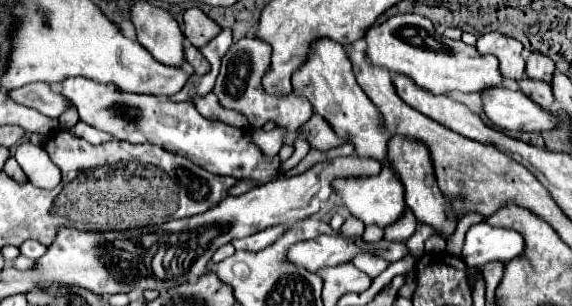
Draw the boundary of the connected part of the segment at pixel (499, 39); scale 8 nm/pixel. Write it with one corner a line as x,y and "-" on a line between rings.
490,31
478,37
476,49
480,53
492,53
500,61
500,71
508,79
522,79
524,77
524,55
522,43
510,35

